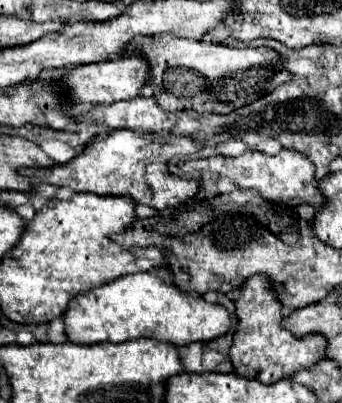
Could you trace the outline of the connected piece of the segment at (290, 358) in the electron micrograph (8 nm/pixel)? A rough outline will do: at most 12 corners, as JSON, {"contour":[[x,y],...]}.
{"contour":[[266,276],[244,280],[230,362],[272,384],[326,354],[294,338]]}

